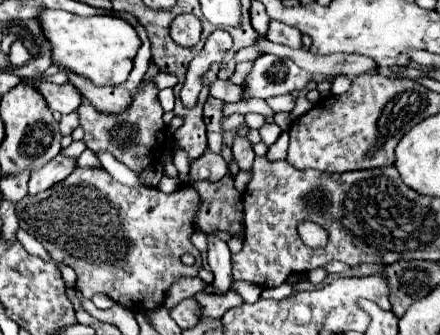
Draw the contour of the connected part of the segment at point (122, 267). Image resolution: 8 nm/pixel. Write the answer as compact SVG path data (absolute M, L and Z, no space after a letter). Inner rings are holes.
M76 168L68 178L64 178L62 182L58 182L56 186L44 190L42 194L36 194L36 196L26 196L22 198L18 204L16 204L16 216L18 216L18 224L22 230L26 230L30 236L34 236L46 250L48 254L60 262L60 264L66 264L70 268L76 270L78 274L78 290L86 296L86 298L92 298L94 294L106 294L110 296L116 304L132 310L132 312L150 312L158 306L162 306L164 302L164 296L166 296L166 290L172 286L172 282L180 276L198 276L198 270L202 268L202 258L198 254L198 250L192 246L190 242L190 234L194 232L194 214L196 214L196 208L198 208L198 192L192 188L192 186L180 186L178 190L170 192L170 194L164 194L162 190L158 188L148 188L148 186L124 186L120 182L116 182L106 170L98 170L98 168ZM190 252L194 258L196 258L196 264L194 266L184 266L182 264L182 254Z

